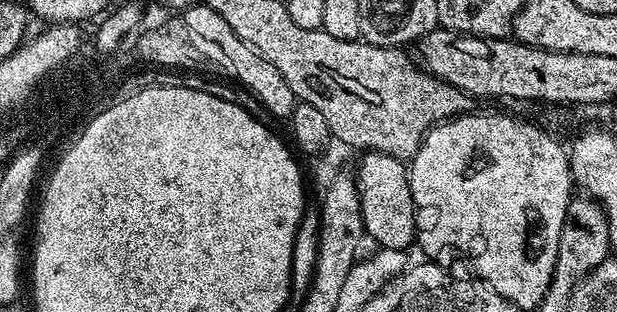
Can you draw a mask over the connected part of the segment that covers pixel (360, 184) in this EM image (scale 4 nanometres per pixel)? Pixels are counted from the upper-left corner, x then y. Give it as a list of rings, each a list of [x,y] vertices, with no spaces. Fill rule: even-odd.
[[[367,152],[359,160],[359,169],[353,172],[355,185],[361,198],[363,230],[376,240],[379,248],[407,252],[415,239],[415,203],[411,193],[409,168],[404,161],[389,154]]]

